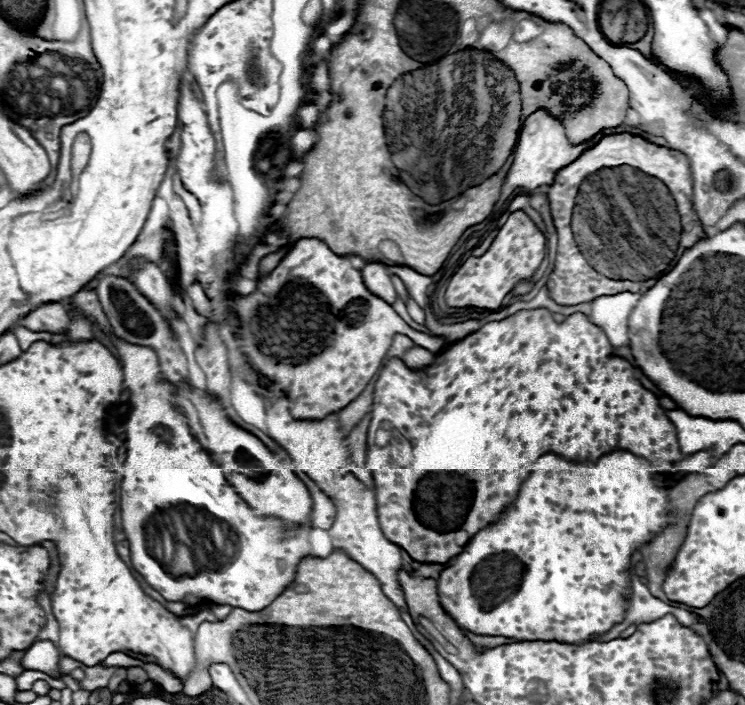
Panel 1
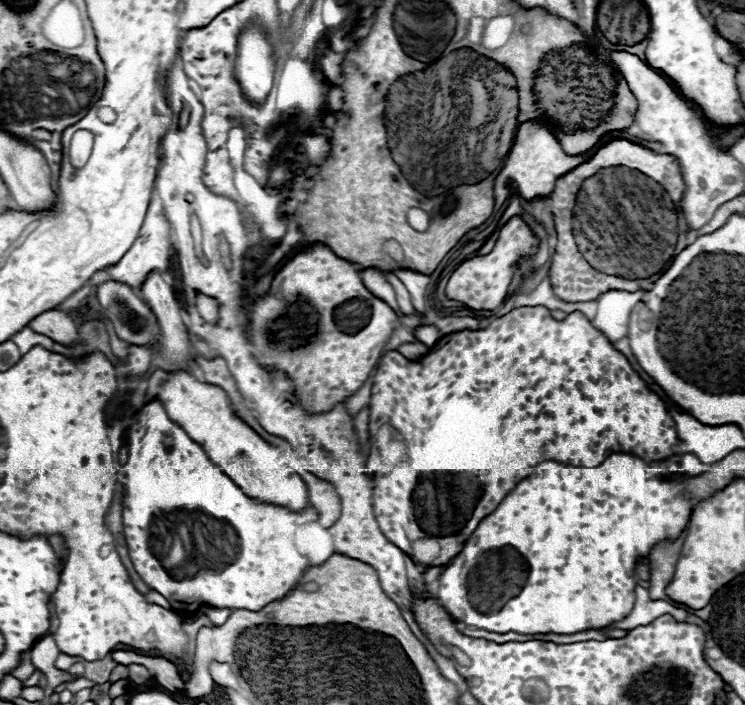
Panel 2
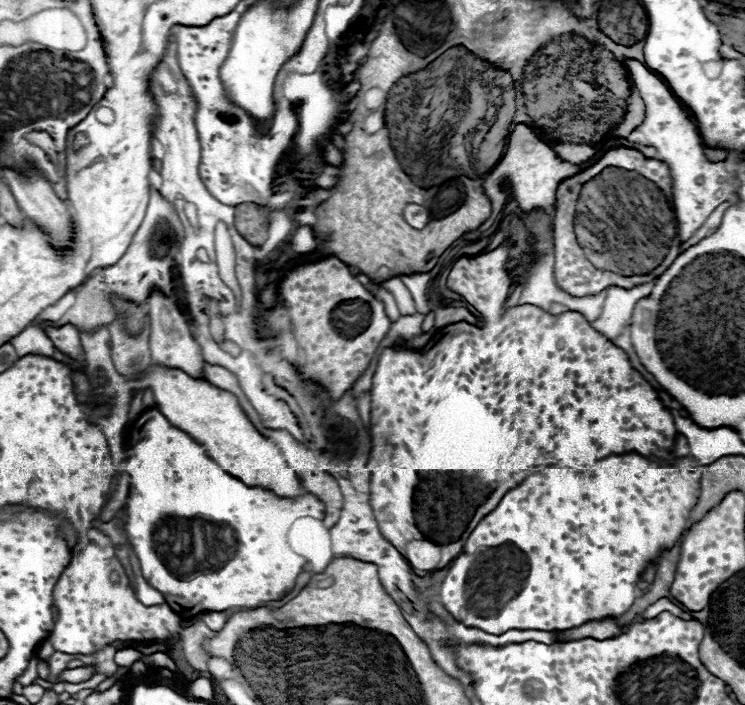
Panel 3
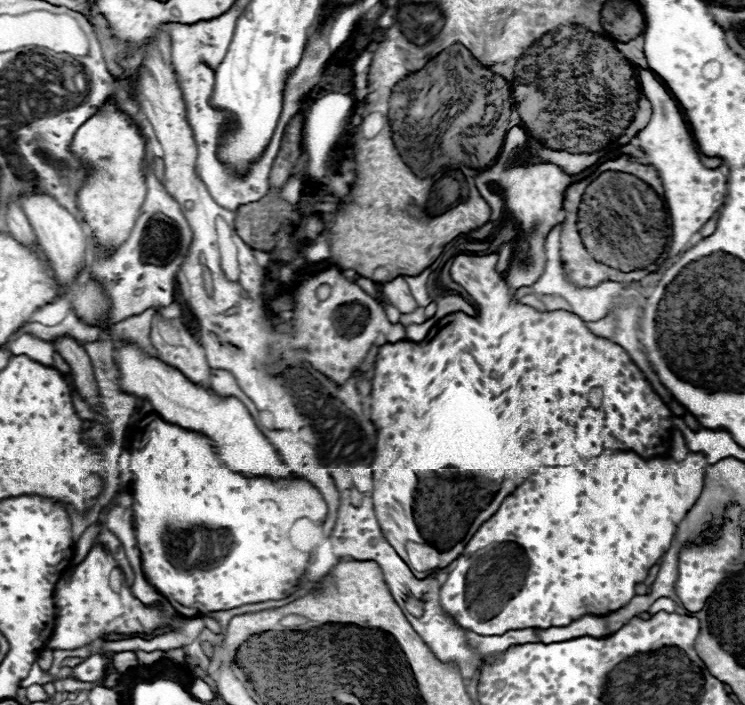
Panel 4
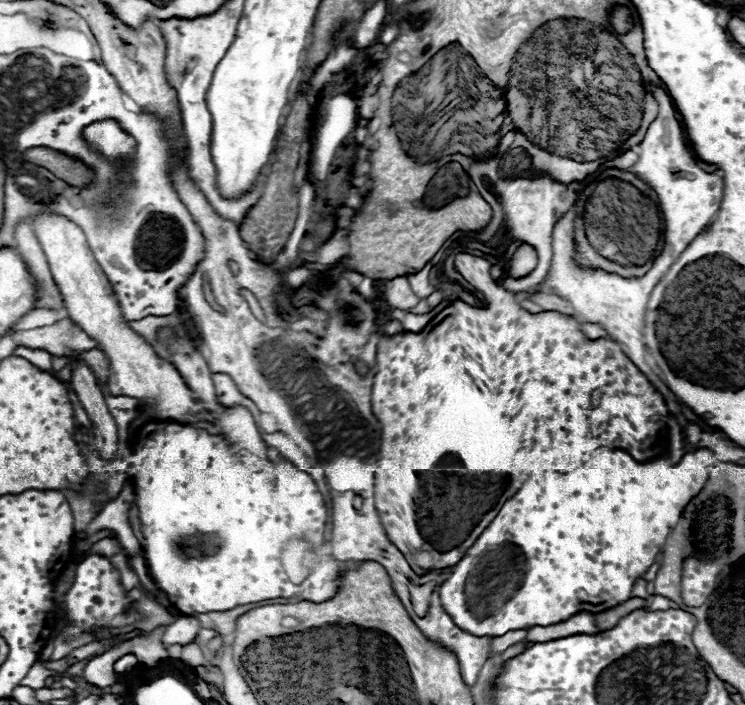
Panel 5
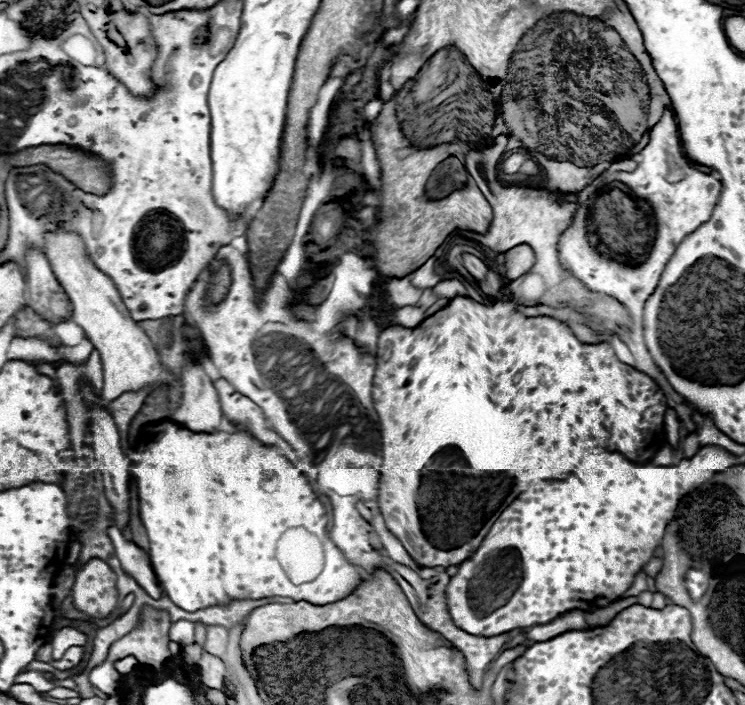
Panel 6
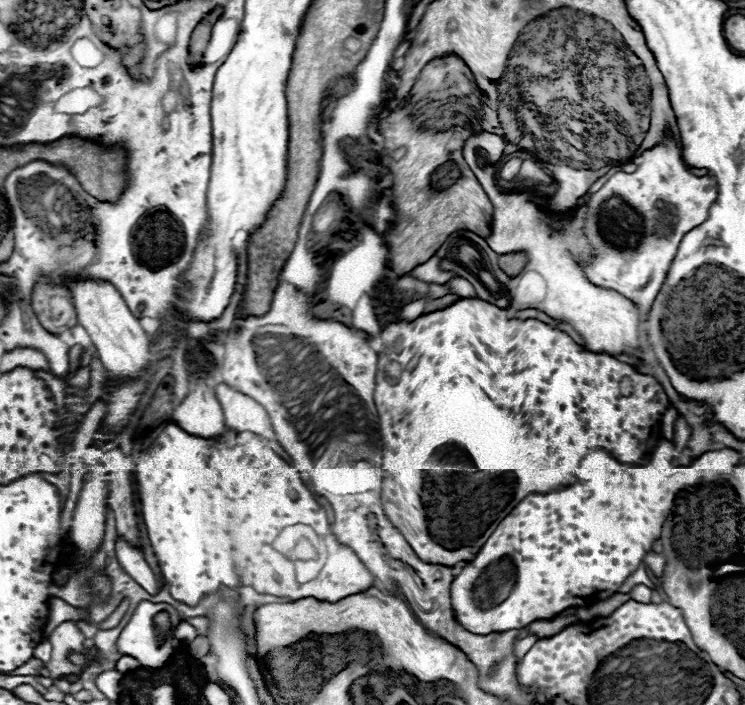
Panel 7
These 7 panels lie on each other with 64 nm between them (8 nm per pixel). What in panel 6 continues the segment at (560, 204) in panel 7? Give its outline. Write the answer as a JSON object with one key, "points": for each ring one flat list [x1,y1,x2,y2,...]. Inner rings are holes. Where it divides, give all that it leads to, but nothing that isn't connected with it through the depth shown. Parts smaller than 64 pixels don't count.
{"points":[[529,149,531,156,534,156,534,162,540,164,544,170,544,176,548,180,548,186,568,194,568,192,580,192,584,186,588,186,596,176,601,175,609,168,609,162,601,162,586,168,586,166,576,166,572,162,556,162,536,150]]}

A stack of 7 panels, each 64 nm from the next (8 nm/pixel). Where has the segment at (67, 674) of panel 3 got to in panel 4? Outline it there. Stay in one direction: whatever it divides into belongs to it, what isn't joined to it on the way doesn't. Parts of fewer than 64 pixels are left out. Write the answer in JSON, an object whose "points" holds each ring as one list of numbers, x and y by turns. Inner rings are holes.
{"points":[[90,656,88,660,84,660,82,664,78,664,72,672,72,678,74,680,80,680,80,682,94,682,94,680,100,680,106,672,106,658,102,656]]}

